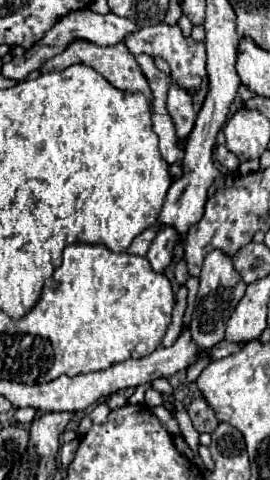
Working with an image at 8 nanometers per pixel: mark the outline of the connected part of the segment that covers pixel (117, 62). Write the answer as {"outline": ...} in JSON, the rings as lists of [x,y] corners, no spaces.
{"outline":[[[76,40],[72,42],[62,54],[50,58],[42,68],[40,72],[58,72],[58,70],[64,70],[72,64],[86,64],[90,68],[94,68],[98,74],[102,74],[112,86],[116,86],[118,90],[126,90],[126,92],[142,92],[148,102],[152,104],[152,90],[150,90],[150,84],[146,80],[146,76],[142,74],[136,58],[130,54],[130,50],[124,46],[124,44],[116,44],[116,46],[96,46],[92,42],[86,42],[86,40]]]}

